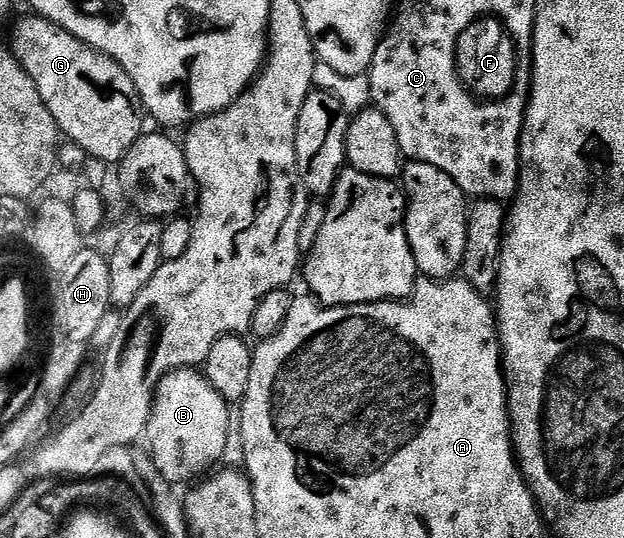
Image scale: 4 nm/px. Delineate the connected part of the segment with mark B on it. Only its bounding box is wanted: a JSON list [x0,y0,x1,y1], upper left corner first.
[145,368,230,482]

